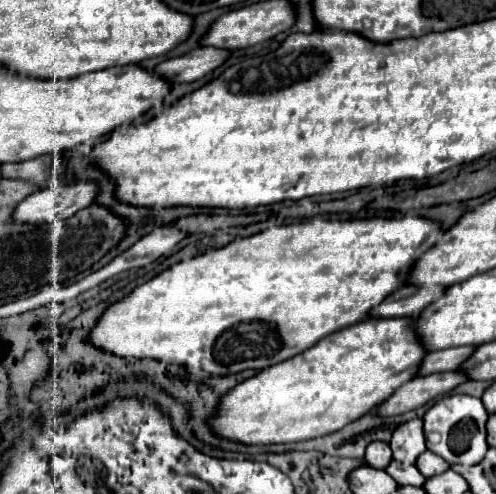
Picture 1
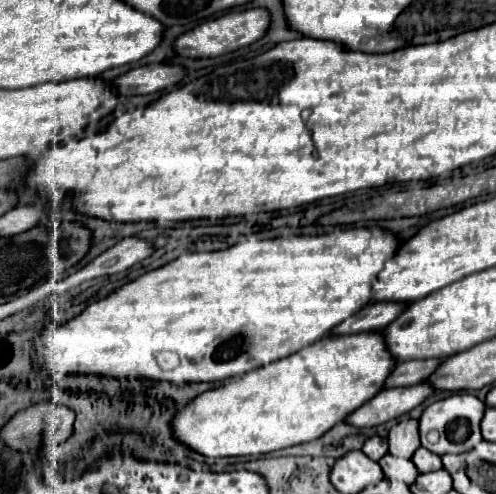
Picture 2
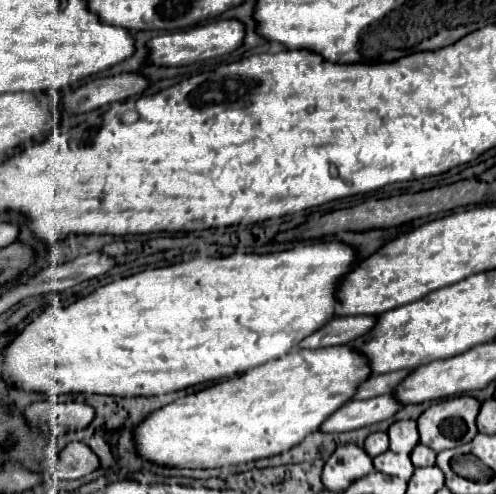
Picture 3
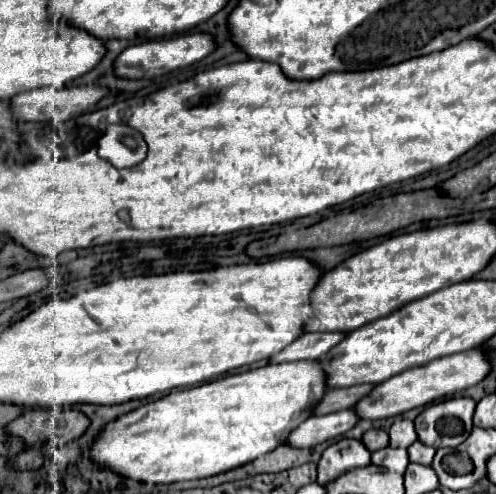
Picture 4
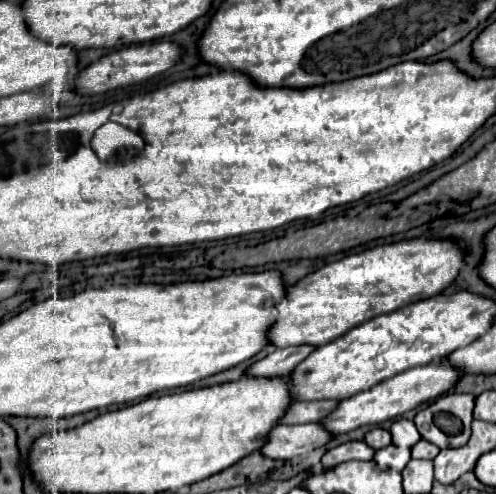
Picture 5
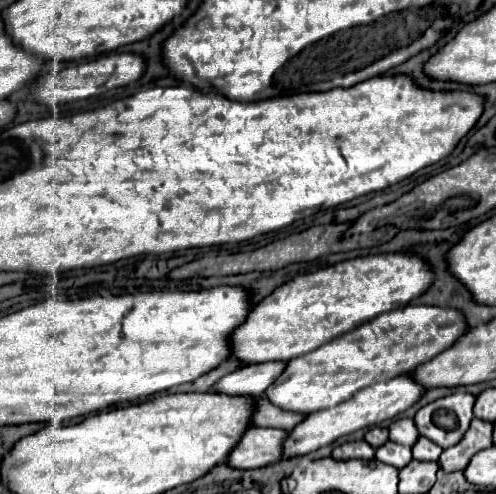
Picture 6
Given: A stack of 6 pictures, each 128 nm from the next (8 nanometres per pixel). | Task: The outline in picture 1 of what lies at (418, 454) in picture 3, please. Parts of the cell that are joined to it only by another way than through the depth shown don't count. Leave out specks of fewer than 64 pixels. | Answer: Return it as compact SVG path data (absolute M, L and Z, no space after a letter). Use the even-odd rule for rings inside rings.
M426 450L426 452L418 458L416 466L418 466L418 470L420 470L426 478L432 478L432 476L436 476L436 474L442 474L442 472L446 472L446 470L450 468L450 464L448 464L444 458L436 456L436 454L430 452L430 450Z

